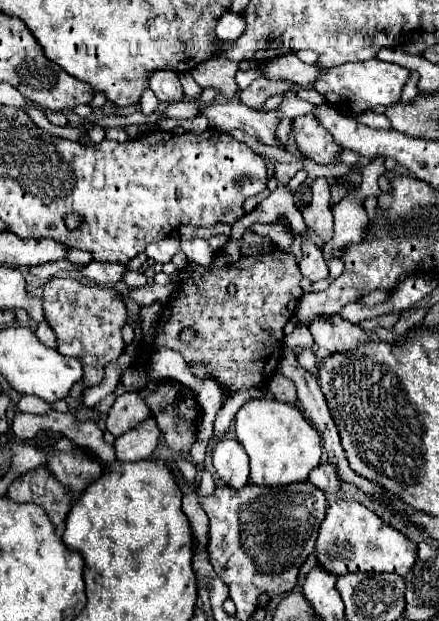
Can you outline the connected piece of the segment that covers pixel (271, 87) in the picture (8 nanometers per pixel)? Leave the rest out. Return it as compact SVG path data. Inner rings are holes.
M257 79L253 81L247 89L243 89L239 93L241 101L249 107L253 107L255 111L263 111L263 103L273 97L273 95L281 95L285 91L289 91L293 85L285 83L285 81L265 81L265 79Z

